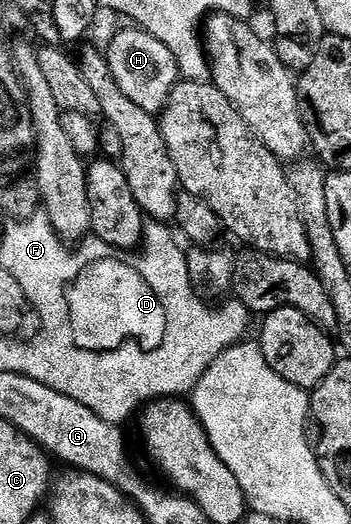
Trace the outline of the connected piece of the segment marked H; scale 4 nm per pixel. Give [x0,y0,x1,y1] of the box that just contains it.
[106,29,181,116]

